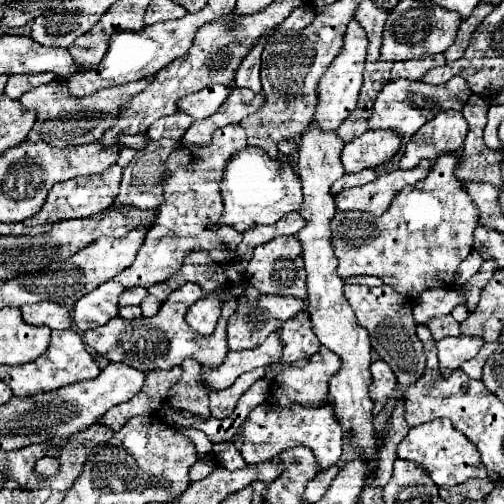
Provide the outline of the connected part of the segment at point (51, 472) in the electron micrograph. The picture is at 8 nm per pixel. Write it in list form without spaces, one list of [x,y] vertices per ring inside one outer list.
[[[43,457],[36,464],[36,472],[43,476],[54,476],[59,470],[59,463],[50,457]]]

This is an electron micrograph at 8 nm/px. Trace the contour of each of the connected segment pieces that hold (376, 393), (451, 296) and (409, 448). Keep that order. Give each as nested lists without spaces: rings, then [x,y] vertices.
[[[378,360],[372,364],[372,378],[374,380],[370,386],[370,398],[374,402],[374,414],[378,414],[396,388],[396,376],[386,362]]]
[[[430,288],[420,292],[420,296],[412,302],[412,312],[416,316],[416,322],[426,324],[428,318],[450,314],[464,302],[466,298],[456,288]]]
[[[446,418],[410,428],[404,442],[398,444],[396,452],[398,458],[418,462],[440,488],[458,486],[468,478],[486,478],[486,468],[480,462],[478,448],[464,434],[460,434]]]

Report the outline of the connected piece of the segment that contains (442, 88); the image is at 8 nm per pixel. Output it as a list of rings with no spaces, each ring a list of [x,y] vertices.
[[[455,76],[445,84],[430,86],[424,82],[408,82],[408,80],[390,80],[374,100],[374,114],[368,120],[370,130],[378,128],[394,128],[400,130],[400,134],[408,140],[412,134],[416,134],[430,118],[436,116],[436,112],[446,110],[462,110],[462,106],[472,96],[472,90],[468,88],[468,82],[461,76]]]

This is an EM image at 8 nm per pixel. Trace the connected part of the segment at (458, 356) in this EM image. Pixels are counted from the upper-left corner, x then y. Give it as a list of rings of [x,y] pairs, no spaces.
[[[446,336],[438,342],[438,358],[440,358],[440,374],[444,378],[450,376],[452,370],[460,368],[462,362],[474,358],[482,348],[484,340],[476,336]]]

